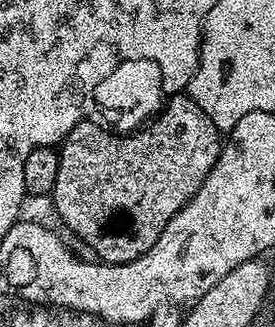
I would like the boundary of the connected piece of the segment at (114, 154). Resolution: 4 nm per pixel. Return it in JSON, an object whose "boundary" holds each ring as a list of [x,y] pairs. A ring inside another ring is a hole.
{"boundary":[[[189,95],[172,96],[154,120],[138,131],[122,133],[104,128],[94,119],[88,119],[77,123],[63,138],[58,146],[57,183],[49,197],[55,200],[56,215],[96,253],[92,254],[100,262],[124,265],[145,255],[161,239],[161,231],[165,231],[169,219],[201,187],[219,158],[221,130]]]}

